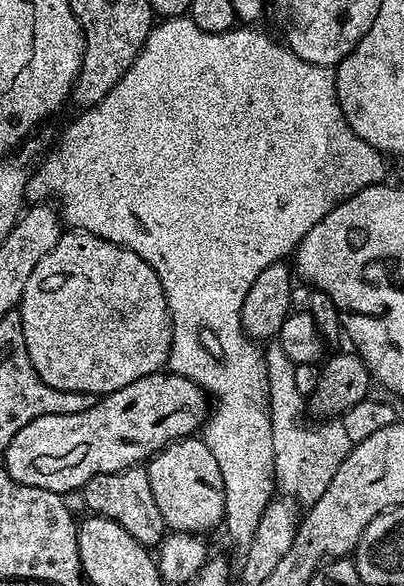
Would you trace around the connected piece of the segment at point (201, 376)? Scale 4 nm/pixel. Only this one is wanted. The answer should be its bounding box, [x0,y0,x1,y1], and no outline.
[32,17,387,549]

